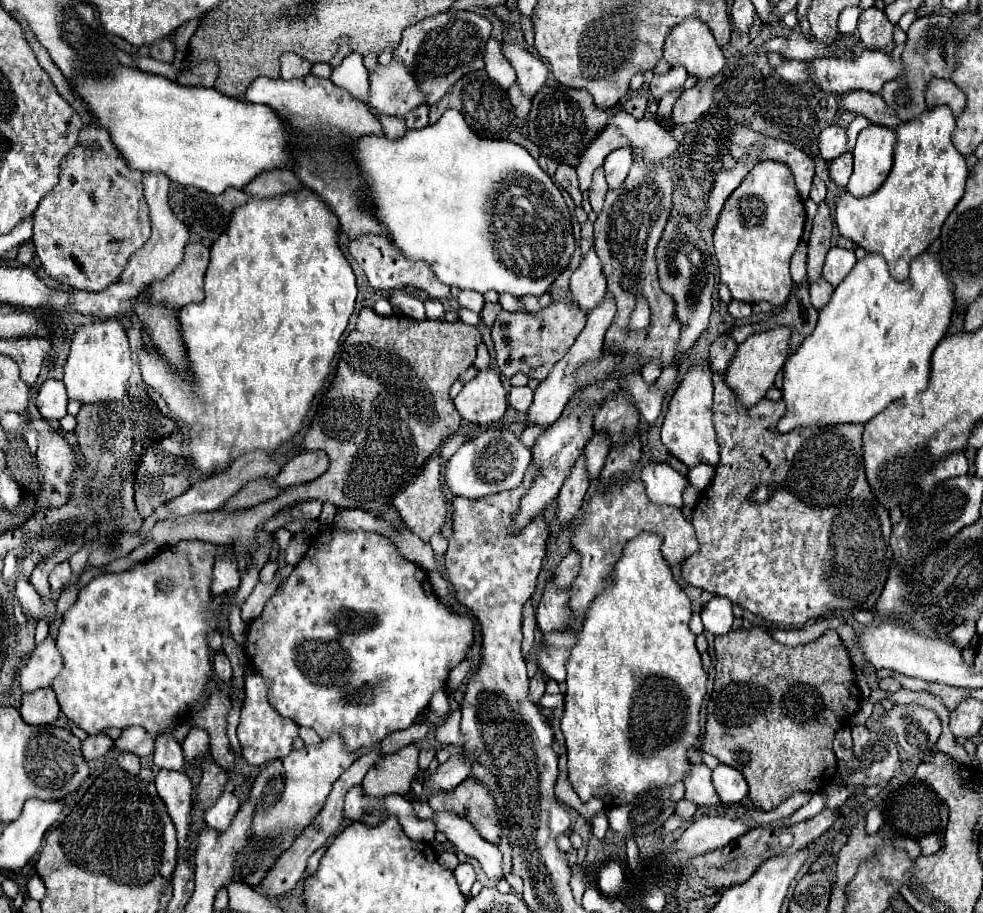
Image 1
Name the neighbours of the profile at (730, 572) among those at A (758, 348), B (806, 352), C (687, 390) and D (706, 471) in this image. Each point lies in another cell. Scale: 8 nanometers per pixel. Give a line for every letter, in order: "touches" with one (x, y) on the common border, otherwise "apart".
A: touches (736, 395)
B: touches (808, 426)
C: touches (712, 419)
D: touches (711, 480)

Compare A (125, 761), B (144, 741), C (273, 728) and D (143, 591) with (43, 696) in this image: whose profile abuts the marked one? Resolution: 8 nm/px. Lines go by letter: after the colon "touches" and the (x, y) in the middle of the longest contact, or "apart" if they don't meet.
A: apart
B: apart
C: apart
D: touches (56, 698)

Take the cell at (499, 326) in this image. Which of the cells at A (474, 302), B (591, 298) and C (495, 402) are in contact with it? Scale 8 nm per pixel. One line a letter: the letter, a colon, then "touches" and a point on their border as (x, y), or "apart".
A: apart
B: touches (579, 307)
C: touches (498, 370)

